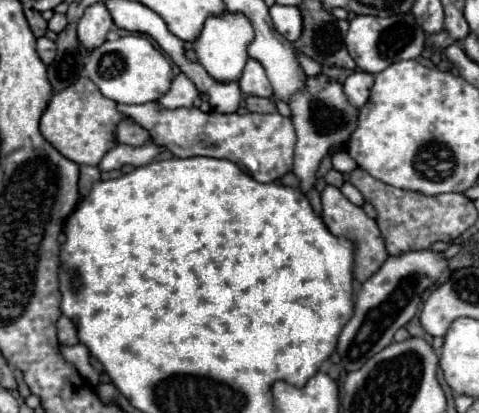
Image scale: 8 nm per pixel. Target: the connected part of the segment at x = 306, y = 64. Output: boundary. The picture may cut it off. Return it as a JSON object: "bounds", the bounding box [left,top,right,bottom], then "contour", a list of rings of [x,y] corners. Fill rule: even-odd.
{"bounds":[297,54,321,76],"contour":[[[297,54],[297,60],[299,60],[299,64],[307,76],[315,76],[321,72],[321,66],[313,58],[307,58],[305,54]]]}

